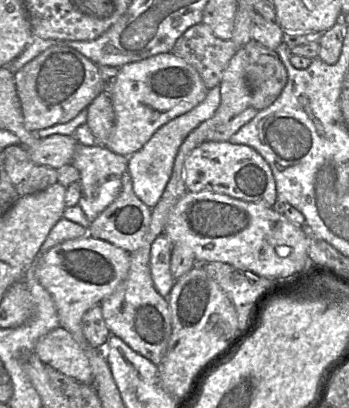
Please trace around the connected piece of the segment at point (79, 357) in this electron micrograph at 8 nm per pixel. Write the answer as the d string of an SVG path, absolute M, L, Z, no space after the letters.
M62 326L42 336L35 352L45 366L69 376L81 384L92 384L93 373L87 356L72 334Z

